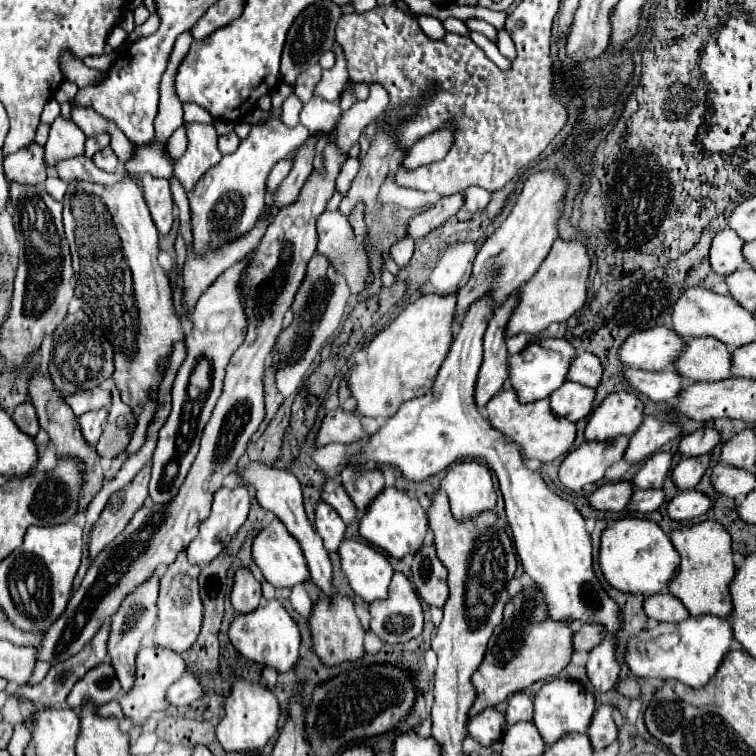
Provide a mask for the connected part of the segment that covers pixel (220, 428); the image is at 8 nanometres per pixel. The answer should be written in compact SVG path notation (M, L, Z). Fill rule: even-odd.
M329 133L325 147L325 175L313 171L305 181L297 203L293 203L293 207L285 207L281 215L275 215L261 239L257 259L253 259L253 271L249 271L249 295L245 295L245 301L249 303L247 337L225 367L223 393L203 429L197 459L193 461L193 467L177 497L167 505L141 507L123 533L93 559L79 589L73 593L69 607L41 639L41 645L37 647L37 661L59 663L77 655L93 639L99 627L111 619L113 611L117 611L121 605L121 599L125 599L125 595L129 595L137 583L143 583L153 571L161 571L171 565L179 551L183 551L197 537L199 523L211 511L215 491L223 485L223 479L235 471L251 435L259 429L265 417L261 383L265 373L263 363L275 345L275 339L283 327L285 311L291 307L297 287L305 277L305 267L317 249L315 219L327 209L327 203L333 197L335 179L343 161L345 157L335 145L335 135Z

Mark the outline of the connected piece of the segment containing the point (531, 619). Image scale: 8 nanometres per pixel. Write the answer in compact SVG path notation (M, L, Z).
M537 587L523 589L521 595L511 599L503 611L503 623L495 629L489 641L489 651L473 673L473 685L477 689L477 699L469 709L469 719L477 713L499 705L509 695L531 687L537 681L553 679L565 669L573 655L569 623L555 623L545 615L545 603L541 603L541 591Z

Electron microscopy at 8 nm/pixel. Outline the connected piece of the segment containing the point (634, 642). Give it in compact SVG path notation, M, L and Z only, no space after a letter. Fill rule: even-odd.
M701 615L697 619L689 617L677 625L659 623L655 629L647 629L641 635L633 637L629 641L625 661L637 677L651 677L651 679L661 679L661 681L675 679L675 681L681 681L681 683L693 687L693 689L701 689L717 673L723 657L731 649L731 643L733 643L733 627L727 619L713 617L713 615ZM663 635L675 637L677 643L671 647L665 647L665 649L659 647L655 641Z

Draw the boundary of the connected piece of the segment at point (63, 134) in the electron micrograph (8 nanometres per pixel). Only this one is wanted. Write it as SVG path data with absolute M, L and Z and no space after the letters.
M57 117L51 125L49 139L45 145L45 161L49 171L53 171L59 159L67 159L69 155L81 155L85 147L85 133L65 117Z

